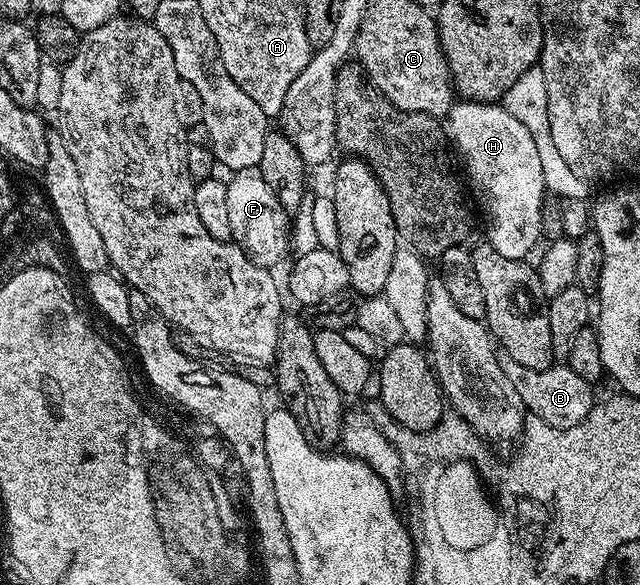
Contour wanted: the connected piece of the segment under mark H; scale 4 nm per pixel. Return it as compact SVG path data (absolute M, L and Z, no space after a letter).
M460 100L447 112L445 132L454 152L456 149L463 156L472 183L487 200L491 222L485 225L486 244L509 259L524 260L526 253L541 241L541 207L547 188L529 127L509 115L502 104Z

